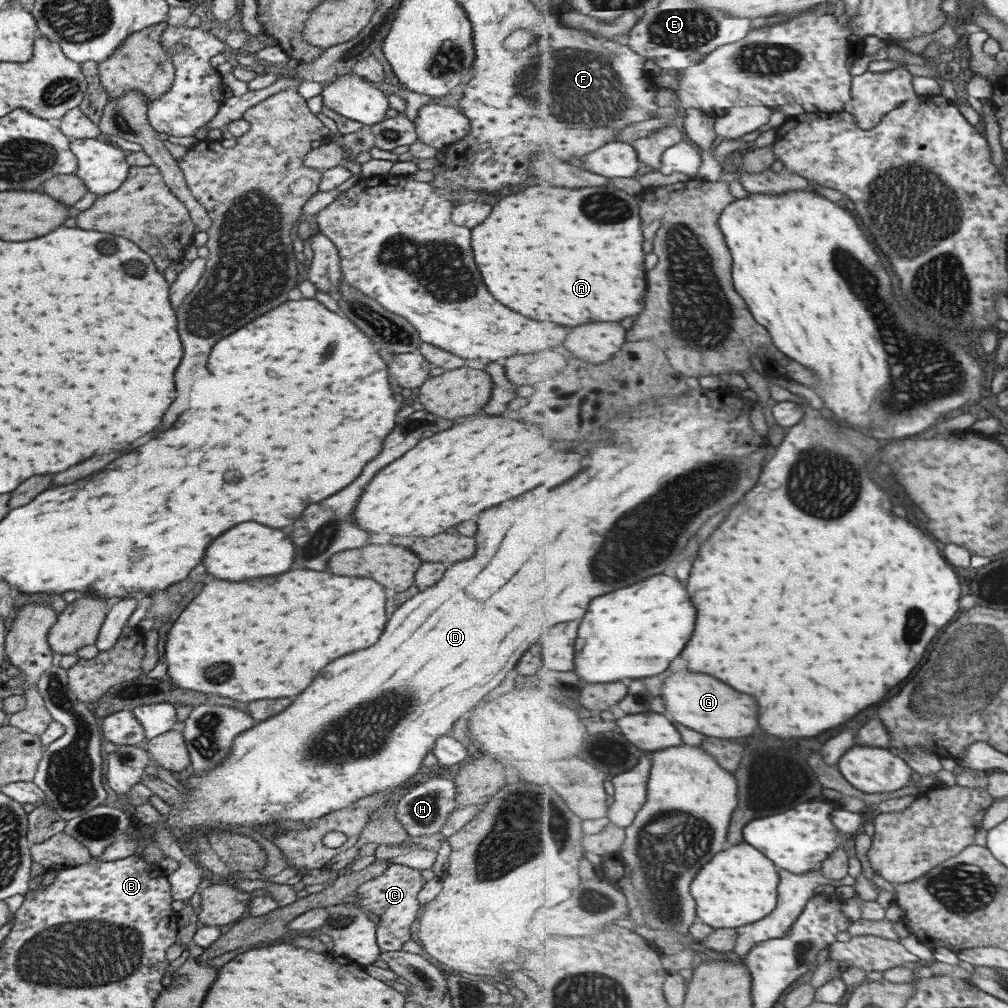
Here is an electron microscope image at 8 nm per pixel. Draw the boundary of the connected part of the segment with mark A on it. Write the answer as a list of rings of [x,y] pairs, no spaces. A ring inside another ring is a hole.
[[[529,186],[517,194],[503,196],[497,204],[493,204],[491,214],[479,224],[471,228],[471,250],[477,270],[481,272],[483,284],[487,286],[489,294],[507,306],[531,320],[541,322],[557,322],[563,326],[579,326],[585,322],[619,322],[623,318],[635,316],[643,312],[645,296],[647,296],[647,280],[645,280],[645,250],[643,250],[643,216],[640,214],[640,200],[638,195],[627,194],[615,186],[587,186],[587,188],[557,188],[557,186]],[[589,228],[599,228],[601,236],[589,236]]]

